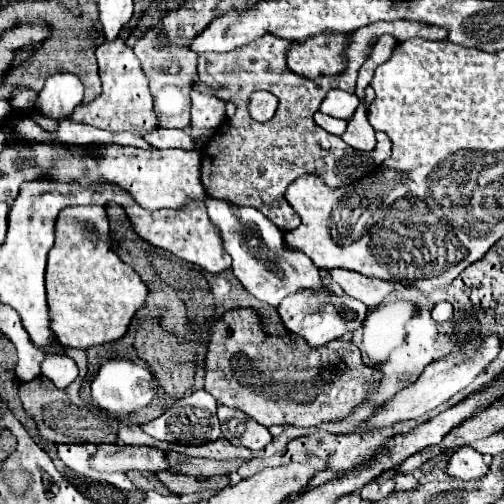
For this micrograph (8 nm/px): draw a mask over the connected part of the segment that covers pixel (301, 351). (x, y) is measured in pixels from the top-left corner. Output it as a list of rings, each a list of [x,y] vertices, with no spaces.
[[[228,309],[220,317],[210,319],[210,341],[206,351],[204,391],[216,397],[220,405],[244,411],[258,423],[316,427],[324,421],[346,417],[362,399],[370,385],[378,385],[380,373],[362,365],[360,349],[344,339],[330,341],[322,347],[310,347],[298,335],[266,335],[262,315],[256,309]]]

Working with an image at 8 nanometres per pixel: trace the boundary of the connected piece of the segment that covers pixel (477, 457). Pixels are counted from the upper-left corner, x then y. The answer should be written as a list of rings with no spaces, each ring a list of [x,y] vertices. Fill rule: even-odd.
[[[462,447],[452,455],[452,459],[448,461],[446,471],[452,477],[478,479],[478,477],[488,475],[488,465],[484,463],[484,459],[482,459],[482,455],[478,451],[474,451],[472,447]]]

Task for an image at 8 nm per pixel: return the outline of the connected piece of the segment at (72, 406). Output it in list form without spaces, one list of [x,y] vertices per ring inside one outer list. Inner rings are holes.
[[[66,349],[66,355],[72,357],[80,369],[80,375],[74,383],[70,383],[66,389],[58,389],[48,377],[40,375],[28,383],[20,383],[20,401],[24,405],[26,415],[30,415],[36,425],[38,425],[38,433],[42,439],[52,441],[52,443],[84,443],[84,441],[94,441],[94,443],[114,443],[116,439],[116,429],[118,429],[118,421],[114,419],[114,423],[110,423],[110,417],[104,413],[96,413],[84,407],[84,401],[78,397],[78,391],[86,379],[86,353],[84,351],[76,351],[76,349]]]

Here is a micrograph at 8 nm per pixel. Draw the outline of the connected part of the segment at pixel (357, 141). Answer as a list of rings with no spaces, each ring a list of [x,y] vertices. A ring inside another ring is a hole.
[[[364,103],[358,105],[356,113],[354,113],[352,119],[348,121],[348,127],[346,127],[342,139],[344,139],[344,143],[348,143],[350,147],[360,149],[360,151],[372,151],[372,149],[374,149],[376,137],[374,137],[372,125],[368,123]]]

